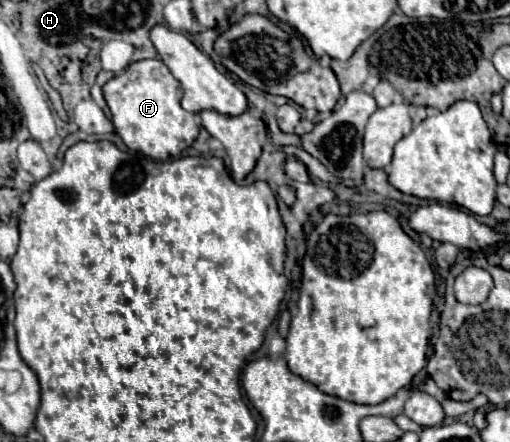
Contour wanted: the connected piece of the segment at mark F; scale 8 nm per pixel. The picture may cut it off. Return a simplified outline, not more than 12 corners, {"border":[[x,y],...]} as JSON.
{"border":[[158,58],[132,62],[102,92],[114,130],[154,160],[198,136],[180,82]]}

